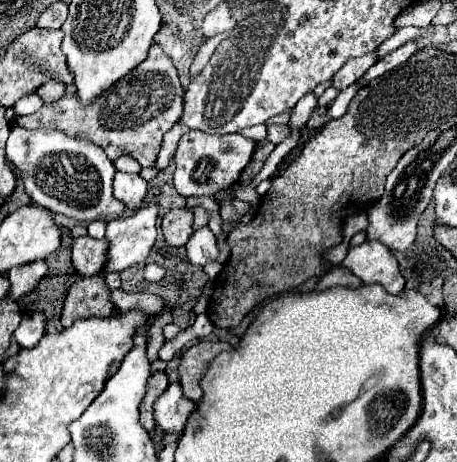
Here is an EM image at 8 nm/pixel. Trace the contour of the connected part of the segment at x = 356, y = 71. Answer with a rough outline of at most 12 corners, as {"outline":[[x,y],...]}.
{"outline":[[378,53],[354,57],[334,75],[334,87],[346,89],[356,83]]}

